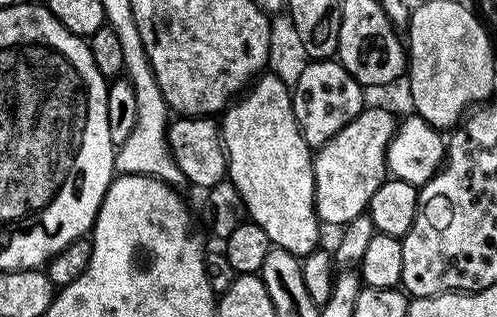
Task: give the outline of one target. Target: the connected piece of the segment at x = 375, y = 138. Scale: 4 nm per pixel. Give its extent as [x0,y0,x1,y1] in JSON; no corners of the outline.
[314,107,397,226]

